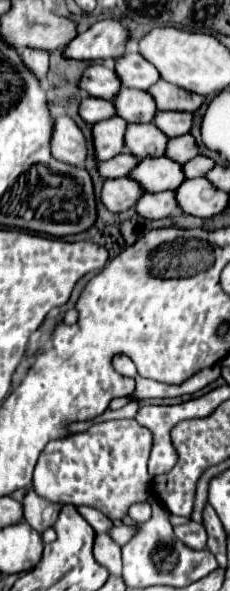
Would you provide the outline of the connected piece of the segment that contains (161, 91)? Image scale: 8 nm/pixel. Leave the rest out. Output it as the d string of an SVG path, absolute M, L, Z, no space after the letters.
M159 80L149 88L149 94L155 98L159 110L177 110L177 112L195 112L205 102L205 96L197 96L195 92L185 92L185 88L177 88L165 80Z

